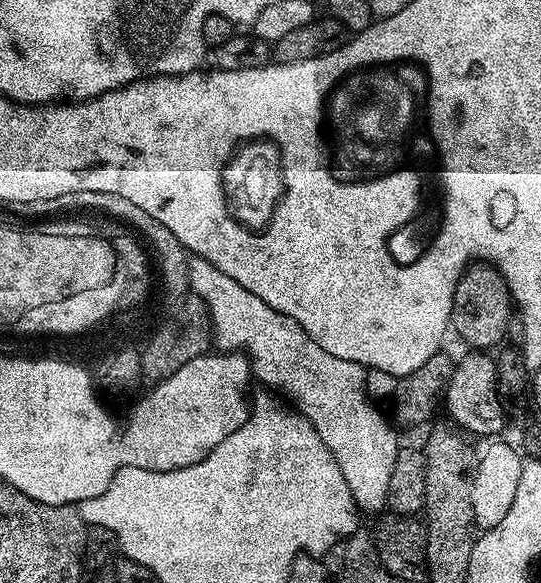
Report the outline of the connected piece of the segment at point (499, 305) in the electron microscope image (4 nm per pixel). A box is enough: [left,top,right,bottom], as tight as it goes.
[451,263,513,349]

